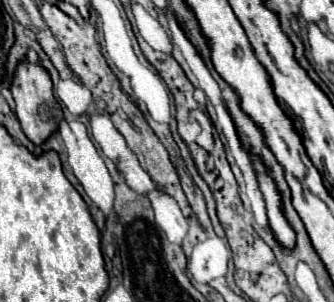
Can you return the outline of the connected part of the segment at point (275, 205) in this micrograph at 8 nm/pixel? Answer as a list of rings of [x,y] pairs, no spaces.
[[[250,155],[250,163],[256,171],[256,177],[258,177],[258,183],[260,183],[260,191],[264,195],[264,201],[266,201],[266,211],[268,211],[268,223],[276,235],[276,239],[292,249],[294,243],[296,243],[296,233],[292,231],[292,227],[288,225],[284,213],[282,213],[282,203],[280,203],[280,195],[274,187],[274,181],[272,177],[268,177],[266,173],[266,167],[262,165],[262,161],[256,157],[256,155]]]

